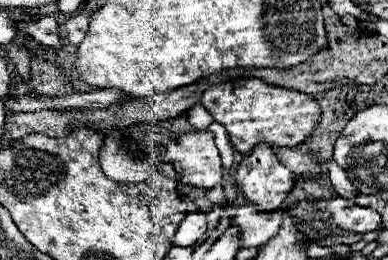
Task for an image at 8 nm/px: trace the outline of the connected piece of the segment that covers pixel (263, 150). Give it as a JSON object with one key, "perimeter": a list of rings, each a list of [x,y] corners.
{"perimeter":[[[258,144],[240,162],[236,182],[248,202],[256,206],[278,206],[292,192],[296,174],[280,164],[270,144]]]}

